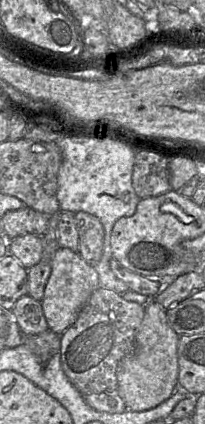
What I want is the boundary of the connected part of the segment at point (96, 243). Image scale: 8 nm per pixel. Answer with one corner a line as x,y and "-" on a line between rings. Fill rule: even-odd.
84,211
75,213
75,224
79,237
78,253
95,266
103,253
104,227
96,216

